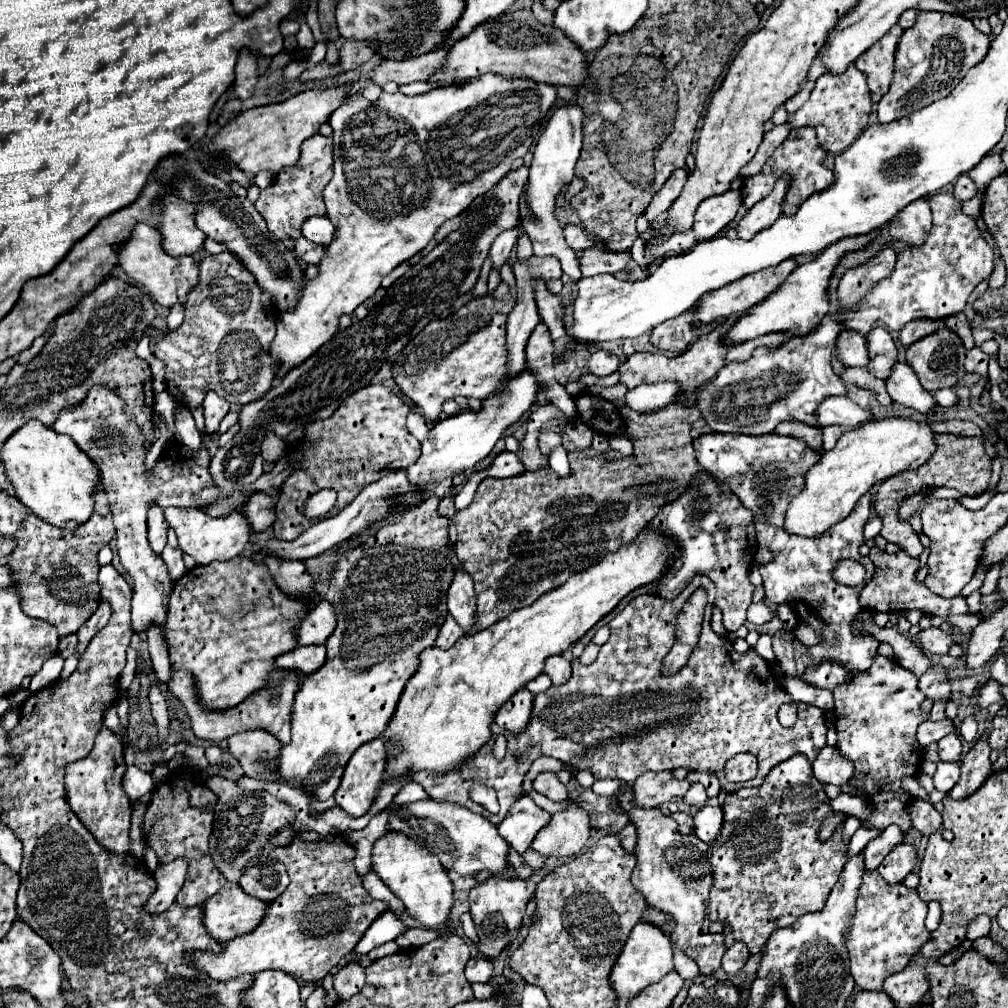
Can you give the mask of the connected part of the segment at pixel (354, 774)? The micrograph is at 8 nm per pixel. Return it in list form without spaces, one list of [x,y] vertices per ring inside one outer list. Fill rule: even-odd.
[[[381,738],[363,744],[345,766],[345,776],[341,776],[341,784],[335,792],[335,802],[349,816],[363,816],[373,798],[377,796],[377,788],[385,770],[385,744]]]

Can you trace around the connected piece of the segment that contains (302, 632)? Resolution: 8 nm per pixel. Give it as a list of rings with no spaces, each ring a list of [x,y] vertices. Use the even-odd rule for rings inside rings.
[[[321,598],[311,612],[305,612],[305,616],[299,620],[297,644],[323,644],[335,630],[335,624],[337,620],[333,606]]]

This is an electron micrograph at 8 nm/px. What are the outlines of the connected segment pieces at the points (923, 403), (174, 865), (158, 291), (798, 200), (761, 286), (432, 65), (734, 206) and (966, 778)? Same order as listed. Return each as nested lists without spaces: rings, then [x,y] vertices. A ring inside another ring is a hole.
[[[897,362],[891,376],[885,382],[887,382],[887,392],[893,398],[893,402],[915,408],[921,414],[931,414],[931,410],[935,408],[935,400],[931,392],[927,392],[919,384],[915,372],[905,362]]]
[[[173,860],[169,864],[157,866],[157,870],[153,872],[157,880],[157,888],[153,896],[149,896],[149,900],[145,902],[145,908],[149,914],[161,914],[173,904],[177,892],[185,882],[185,874],[187,874],[185,860]]]
[[[137,222],[131,236],[125,242],[115,246],[115,252],[117,252],[117,260],[119,260],[119,266],[123,268],[123,272],[133,282],[145,286],[147,292],[151,294],[151,298],[165,308],[171,308],[177,302],[185,304],[189,290],[193,288],[193,284],[197,284],[195,260],[191,256],[173,258],[173,256],[165,254],[161,248],[161,234],[153,226],[147,226],[145,222]]]
[[[813,128],[791,130],[789,136],[783,140],[783,144],[769,156],[769,160],[765,162],[765,166],[761,168],[761,172],[755,174],[755,176],[751,176],[751,178],[747,178],[743,182],[743,188],[741,188],[743,204],[747,208],[751,208],[753,204],[757,204],[759,200],[763,200],[772,192],[775,183],[767,184],[767,182],[775,182],[781,176],[781,172],[791,172],[791,184],[789,184],[787,196],[783,200],[783,212],[785,214],[793,214],[813,192],[825,190],[825,188],[829,188],[833,184],[833,172],[825,166],[825,158],[827,158],[827,152],[817,144]],[[767,186],[771,187],[770,193],[766,193],[769,192]]]
[[[785,260],[781,264],[777,264],[777,268],[763,268],[761,272],[755,272],[753,276],[743,276],[741,280],[735,280],[733,284],[727,284],[725,288],[719,288],[717,292],[707,292],[705,296],[701,296],[701,300],[697,300],[697,304],[693,306],[695,310],[695,320],[693,324],[695,326],[703,326],[703,324],[711,324],[719,318],[727,318],[731,314],[737,314],[737,312],[745,312],[749,310],[751,306],[763,302],[775,288],[779,288],[785,278],[797,268],[795,260]]]
[[[437,48],[417,58],[407,58],[399,62],[385,60],[369,72],[369,78],[379,86],[383,86],[385,82],[411,84],[417,80],[427,80],[429,76],[433,76],[433,72],[439,72],[445,66],[445,56],[447,56],[447,50]]]
[[[731,190],[703,200],[695,212],[695,224],[693,224],[695,238],[709,240],[717,232],[721,232],[735,218],[739,204],[741,204],[741,196]]]
[[[981,738],[961,760],[961,778],[955,784],[955,788],[949,792],[953,800],[963,800],[971,796],[983,782],[985,778],[993,772],[991,770],[991,760],[989,760],[989,744],[987,738]]]

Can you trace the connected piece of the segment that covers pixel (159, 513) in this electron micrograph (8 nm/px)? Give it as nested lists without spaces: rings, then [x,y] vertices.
[[[151,504],[147,512],[147,530],[149,530],[149,546],[155,554],[161,554],[167,544],[167,526],[169,524],[163,520],[163,508]]]

